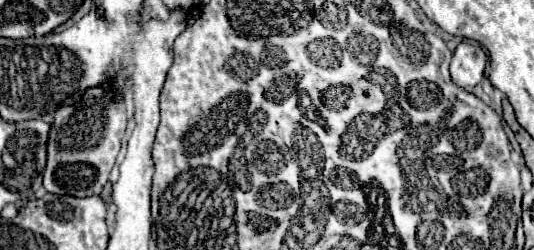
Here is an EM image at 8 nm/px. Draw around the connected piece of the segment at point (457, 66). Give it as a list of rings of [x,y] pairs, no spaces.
[[[464,41],[456,47],[450,63],[452,81],[458,87],[476,87],[482,81],[486,51],[476,41]]]

